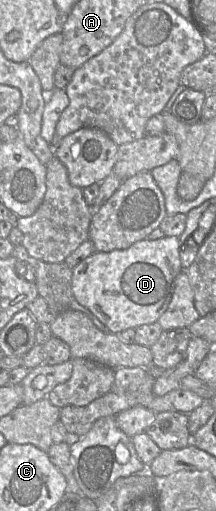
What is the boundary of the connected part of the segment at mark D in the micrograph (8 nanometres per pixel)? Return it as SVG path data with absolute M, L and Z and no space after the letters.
M178 237L143 239L127 249L94 252L79 262L72 269L72 293L111 333L118 334L157 322L168 308L175 279L182 270Z

